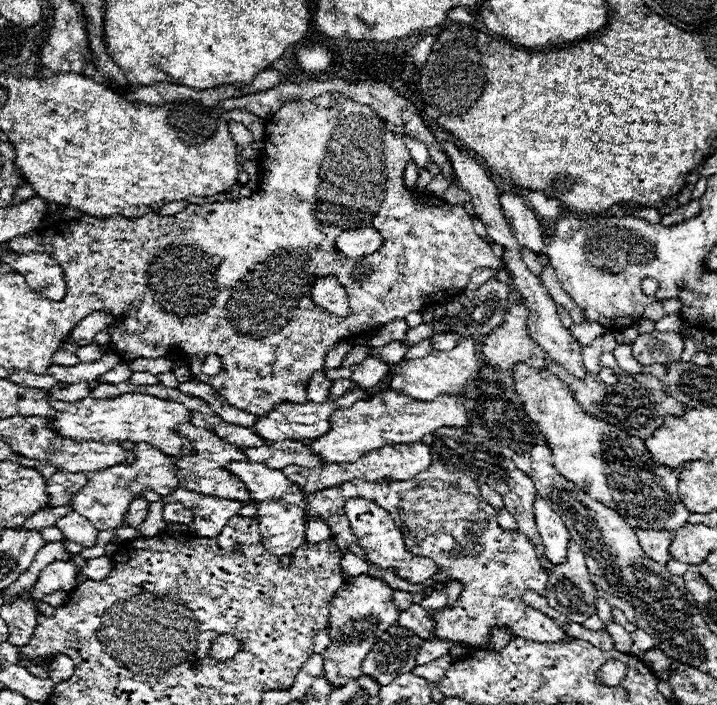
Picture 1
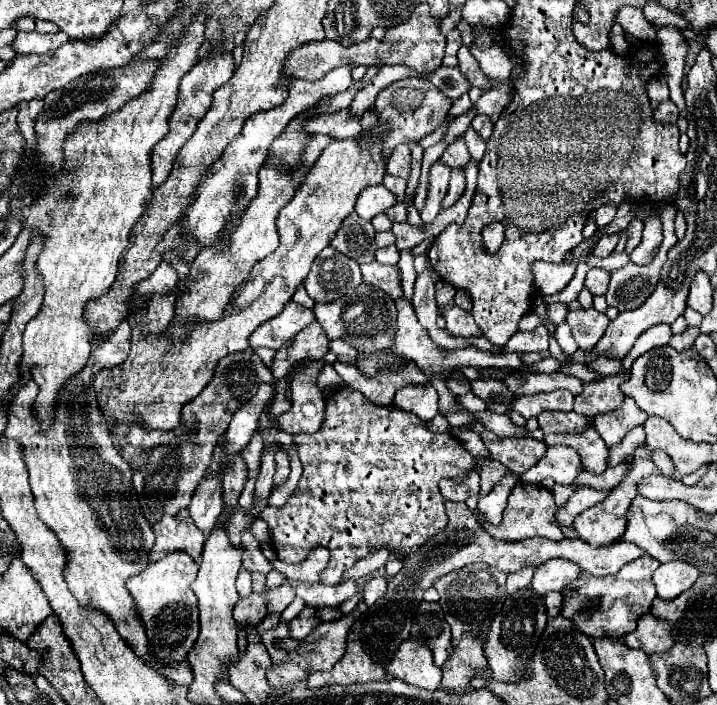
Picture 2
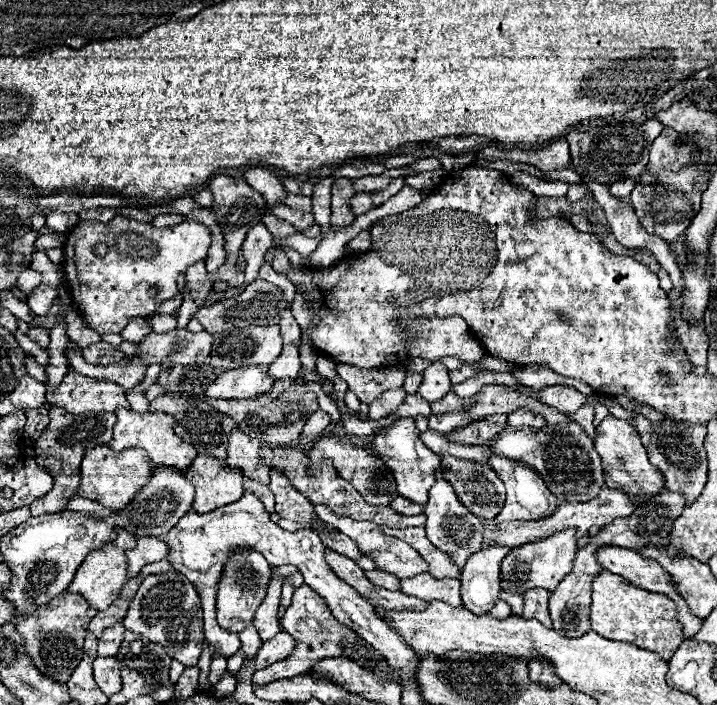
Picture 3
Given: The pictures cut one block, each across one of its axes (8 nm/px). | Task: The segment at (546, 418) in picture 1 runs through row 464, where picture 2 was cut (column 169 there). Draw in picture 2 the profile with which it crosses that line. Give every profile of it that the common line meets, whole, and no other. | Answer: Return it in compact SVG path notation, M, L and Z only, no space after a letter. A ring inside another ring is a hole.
M172 552L158 562L148 564L138 576L126 582L134 600L134 612L144 624L152 654L156 660L170 664L186 660L190 648L198 638L198 606L190 584L196 580L198 564L184 552Z

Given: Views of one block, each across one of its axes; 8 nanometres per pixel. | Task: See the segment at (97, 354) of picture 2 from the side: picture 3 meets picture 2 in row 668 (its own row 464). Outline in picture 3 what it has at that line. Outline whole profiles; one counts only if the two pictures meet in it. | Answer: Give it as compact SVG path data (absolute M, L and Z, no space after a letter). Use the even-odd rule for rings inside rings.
M128 408L116 410L116 416L118 416L118 422L114 426L114 438L108 442L108 446L114 452L122 452L126 448L142 448L142 450L148 452L150 460L156 466L170 466L170 468L178 468L178 470L186 470L194 462L198 452L190 444L184 444L176 436L176 432L174 432L176 420L172 416L168 416L164 412L144 412L144 414L138 414L138 412L128 410Z

